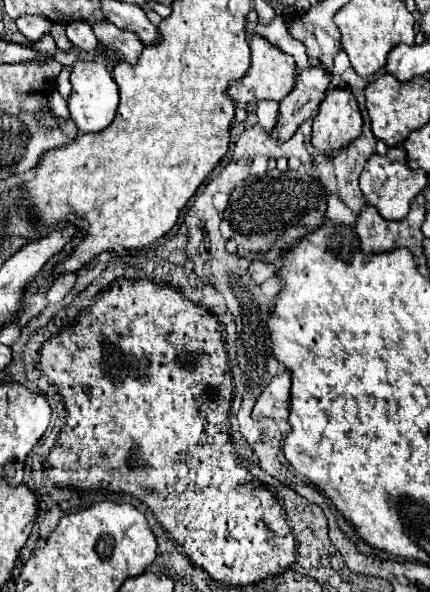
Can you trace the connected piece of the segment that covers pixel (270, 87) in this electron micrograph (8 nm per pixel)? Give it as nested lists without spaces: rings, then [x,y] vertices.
[[[252,36],[250,48],[252,48],[252,66],[240,80],[230,84],[228,94],[232,96],[234,102],[282,100],[294,88],[294,82],[296,82],[296,76],[298,76],[292,56],[280,52],[276,46],[268,44],[268,40],[264,40],[262,36]]]

